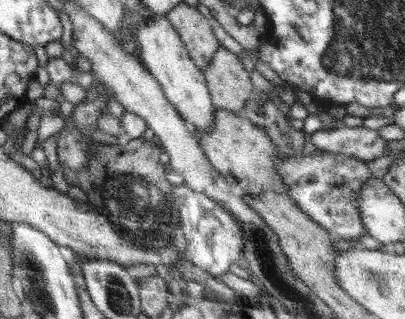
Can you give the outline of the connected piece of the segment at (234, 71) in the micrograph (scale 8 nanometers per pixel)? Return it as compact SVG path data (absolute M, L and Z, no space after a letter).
M223 47L214 54L209 67L202 70L211 91L213 106L219 110L240 112L253 86L249 82L249 72L245 80L245 70L239 58Z

